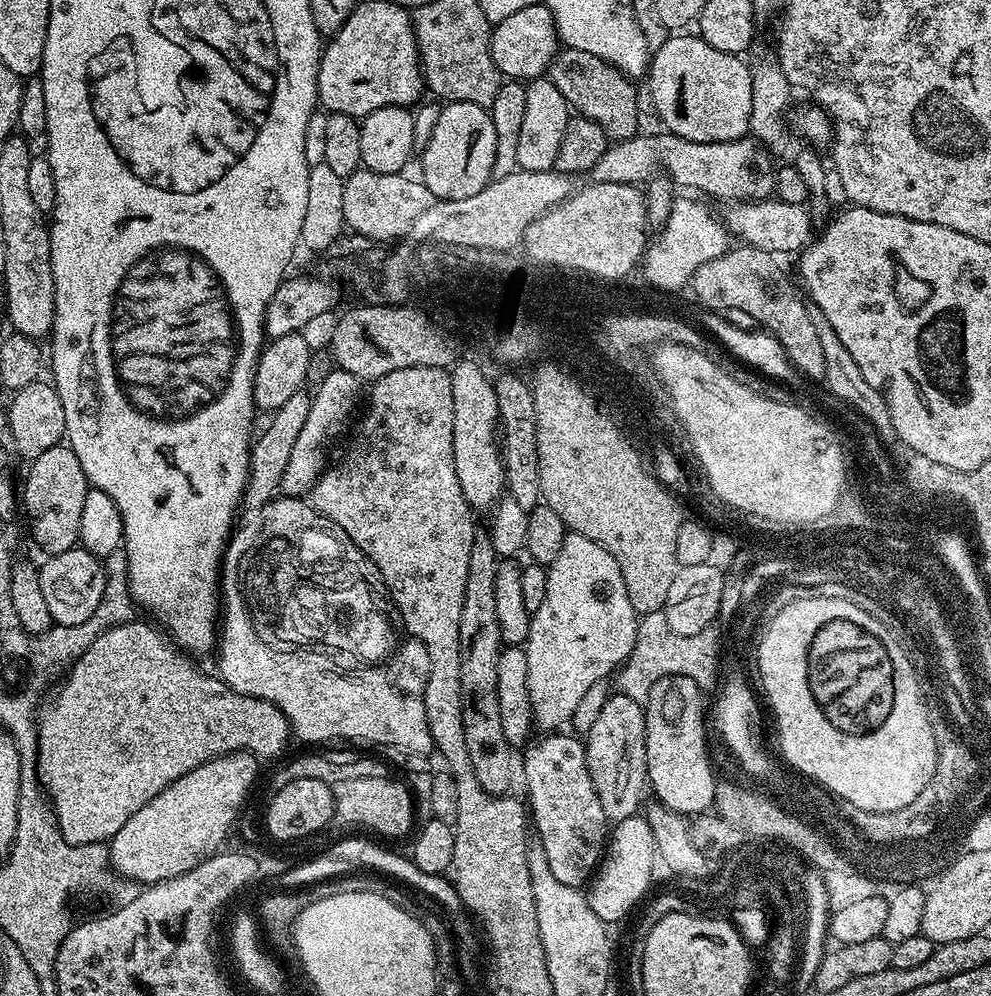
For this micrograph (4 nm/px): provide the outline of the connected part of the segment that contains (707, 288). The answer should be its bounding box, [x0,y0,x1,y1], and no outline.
[690,246,826,382]

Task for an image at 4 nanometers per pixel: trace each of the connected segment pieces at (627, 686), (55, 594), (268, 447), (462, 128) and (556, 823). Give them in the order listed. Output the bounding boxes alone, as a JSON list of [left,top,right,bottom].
[[614,611,716,704],[39,547,108,626],[243,390,312,514],[422,100,495,198],[524,734,610,888]]

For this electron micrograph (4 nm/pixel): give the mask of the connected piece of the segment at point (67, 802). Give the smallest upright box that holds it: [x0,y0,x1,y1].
[36,618,293,844]

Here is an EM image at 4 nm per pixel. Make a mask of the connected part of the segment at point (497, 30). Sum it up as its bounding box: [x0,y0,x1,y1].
[492,6,560,82]

